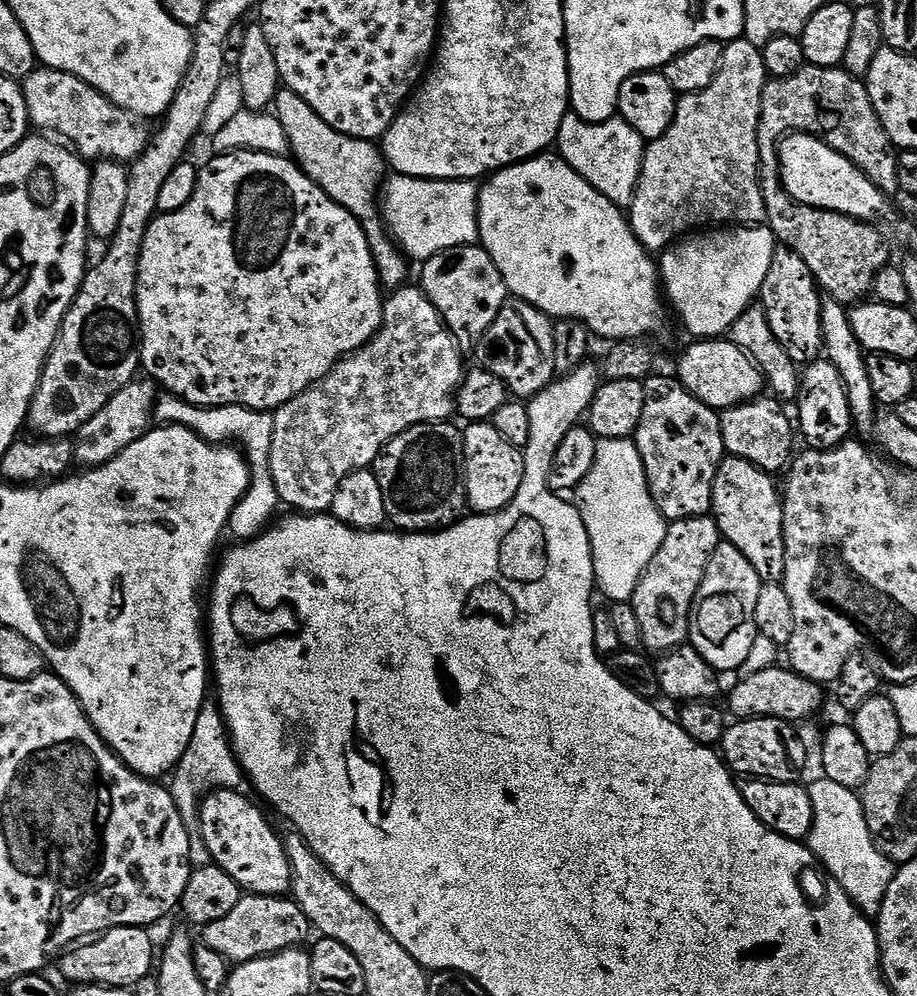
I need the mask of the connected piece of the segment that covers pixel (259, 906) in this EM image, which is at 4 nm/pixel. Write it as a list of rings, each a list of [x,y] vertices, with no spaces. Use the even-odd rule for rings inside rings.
[[[244,894],[241,895],[238,906],[234,906],[234,910],[230,910],[230,914],[226,918],[218,918],[218,922],[203,925],[204,940],[202,940],[202,944],[203,947],[222,954],[222,958],[233,965],[251,964],[257,958],[265,955],[264,947],[268,944],[268,936],[264,931],[274,931],[276,924],[282,923],[283,920],[288,924],[293,924],[296,928],[307,929],[309,927],[308,920],[304,917],[304,911],[291,899]],[[256,928],[260,931],[257,936]]]

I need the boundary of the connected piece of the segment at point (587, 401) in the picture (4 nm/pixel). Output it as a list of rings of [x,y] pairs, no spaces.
[[[586,364],[577,368],[571,375],[550,384],[547,390],[529,401],[527,409],[530,414],[530,438],[522,452],[523,482],[528,484],[528,488],[545,488],[548,484],[549,472],[553,468],[553,460],[542,460],[542,450],[552,450],[552,446],[560,445],[562,438],[581,421],[589,405],[592,404],[600,380],[597,369],[595,372],[589,366]]]

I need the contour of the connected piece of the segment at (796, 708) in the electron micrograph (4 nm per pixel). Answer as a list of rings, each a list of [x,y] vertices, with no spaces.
[[[773,666],[766,668],[752,677],[739,681],[737,688],[728,696],[727,711],[733,712],[736,720],[753,720],[754,718],[778,718],[789,722],[808,720],[824,704],[825,685],[815,684],[787,667]]]

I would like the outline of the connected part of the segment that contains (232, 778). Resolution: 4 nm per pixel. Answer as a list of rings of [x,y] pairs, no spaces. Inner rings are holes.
[[[205,703],[198,714],[198,722],[194,726],[194,734],[190,738],[188,748],[170,776],[172,797],[182,814],[182,822],[191,833],[193,865],[204,866],[210,860],[208,848],[204,844],[204,835],[199,831],[202,801],[213,790],[235,789],[240,776],[242,780],[242,769],[234,755],[226,721],[215,703]]]

